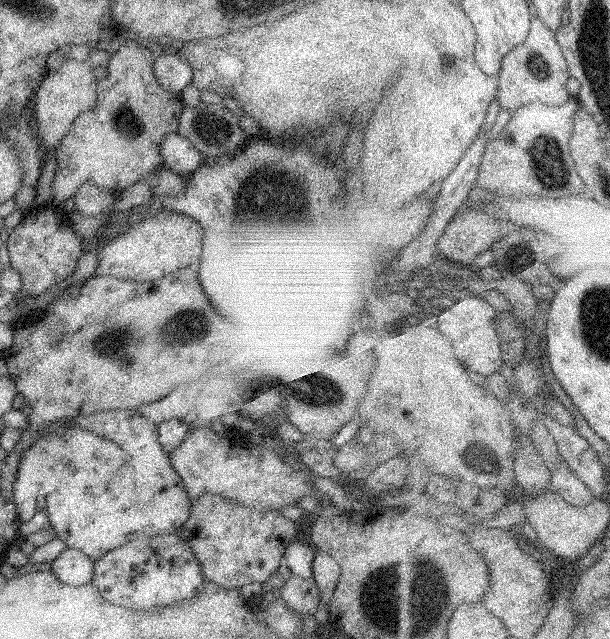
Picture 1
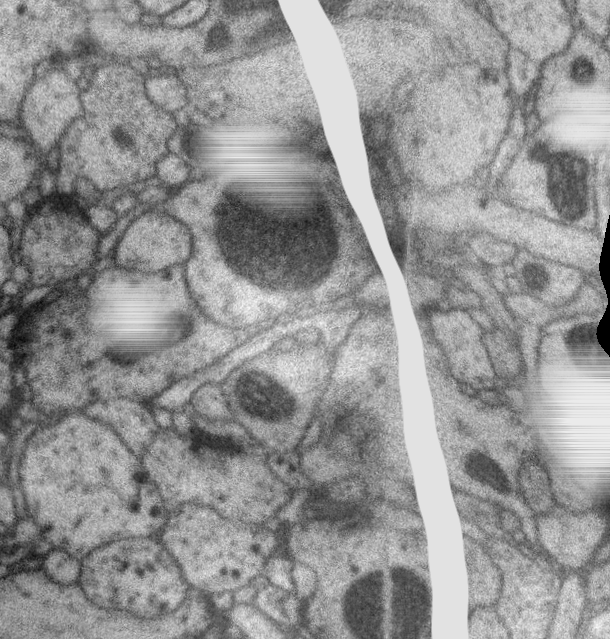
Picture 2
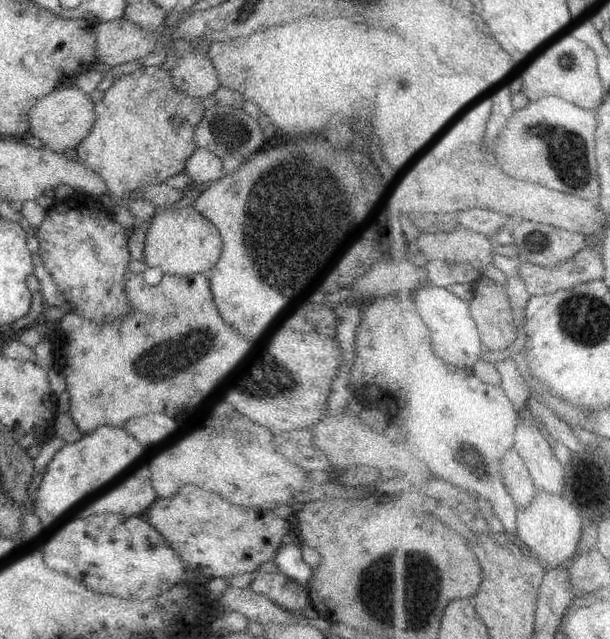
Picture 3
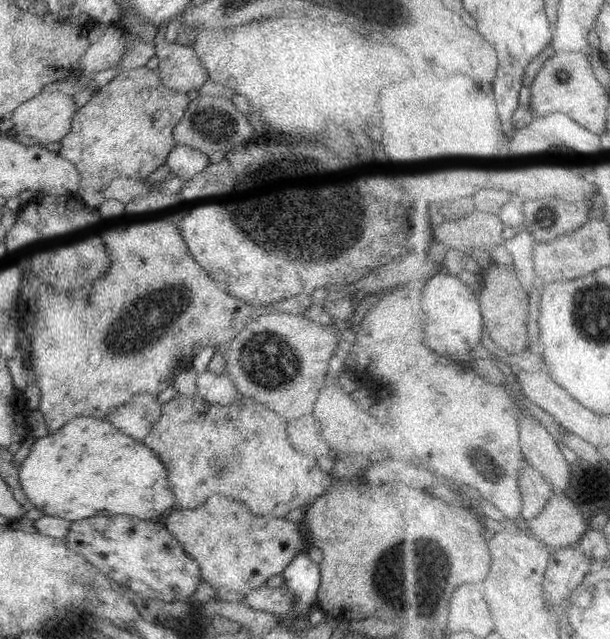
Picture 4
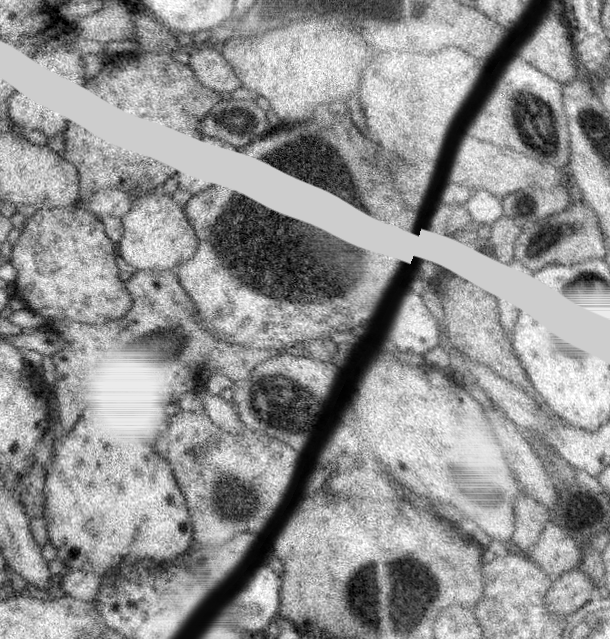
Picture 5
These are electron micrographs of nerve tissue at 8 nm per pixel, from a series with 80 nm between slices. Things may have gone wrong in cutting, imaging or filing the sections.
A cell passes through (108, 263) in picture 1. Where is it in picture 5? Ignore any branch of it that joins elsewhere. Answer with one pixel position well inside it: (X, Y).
(154, 237)

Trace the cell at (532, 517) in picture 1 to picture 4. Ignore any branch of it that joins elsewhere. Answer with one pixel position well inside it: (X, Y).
(562, 527)

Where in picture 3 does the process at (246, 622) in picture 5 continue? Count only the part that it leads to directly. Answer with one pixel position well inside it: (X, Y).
(288, 561)

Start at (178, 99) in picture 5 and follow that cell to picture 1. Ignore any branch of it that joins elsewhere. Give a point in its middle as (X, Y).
(132, 111)

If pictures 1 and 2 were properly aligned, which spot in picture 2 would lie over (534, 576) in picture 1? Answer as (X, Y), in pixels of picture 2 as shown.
(538, 585)

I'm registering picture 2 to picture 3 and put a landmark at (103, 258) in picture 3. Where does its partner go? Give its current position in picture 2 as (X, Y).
(81, 257)

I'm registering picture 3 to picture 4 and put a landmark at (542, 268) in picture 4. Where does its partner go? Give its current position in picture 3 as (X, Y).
(533, 281)

